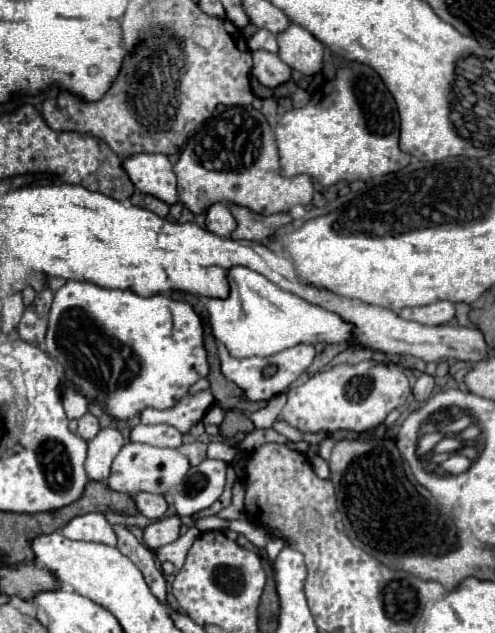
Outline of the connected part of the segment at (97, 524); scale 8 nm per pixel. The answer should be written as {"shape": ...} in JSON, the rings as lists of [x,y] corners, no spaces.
{"shape":[[[88,512],[88,514],[76,516],[60,532],[70,540],[84,540],[84,542],[116,546],[116,534],[112,526],[108,524],[108,520],[104,518],[104,514],[100,512]]]}

